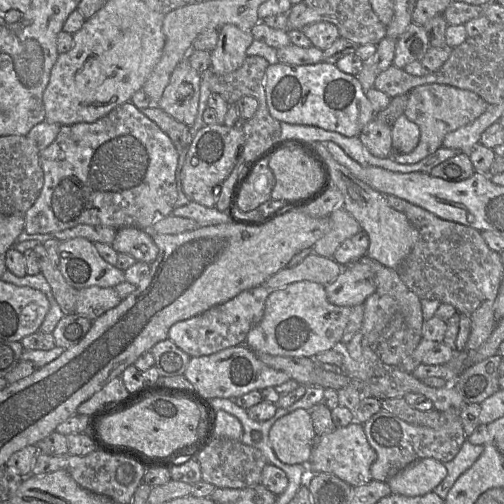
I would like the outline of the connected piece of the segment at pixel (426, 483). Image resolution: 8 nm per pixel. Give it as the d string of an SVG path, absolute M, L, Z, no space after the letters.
M423 458L402 469L387 484L393 494L407 497L422 496L432 492L446 475L444 463L433 458Z

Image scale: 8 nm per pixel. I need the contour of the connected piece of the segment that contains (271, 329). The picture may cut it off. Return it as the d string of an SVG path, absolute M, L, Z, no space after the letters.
M307 280L294 282L270 290L263 318L248 332L245 342L256 353L314 358L320 352L341 347L350 311L350 307L330 303L325 286Z

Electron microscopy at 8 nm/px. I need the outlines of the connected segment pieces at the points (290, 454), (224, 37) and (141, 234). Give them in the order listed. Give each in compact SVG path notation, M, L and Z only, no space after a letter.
M299 408L279 418L269 431L269 441L277 458L288 465L307 464L316 437L310 411Z
M233 24L223 25L211 53L212 72L226 75L237 70L246 59L247 49L253 40L251 30L243 30Z
M136 227L118 229L111 246L118 253L130 254L137 261L148 264L153 263L159 254L159 248L153 241L152 236L144 229Z

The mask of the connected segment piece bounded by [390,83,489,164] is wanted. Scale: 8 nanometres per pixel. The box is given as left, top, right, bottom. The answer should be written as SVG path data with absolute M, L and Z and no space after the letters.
M424 84L413 88L408 93L408 102L404 114L416 123L420 129L418 145L410 153L395 152L392 148L392 158L398 163L415 164L442 146L444 137L467 124L470 124L488 108L487 104L476 93L445 84Z

